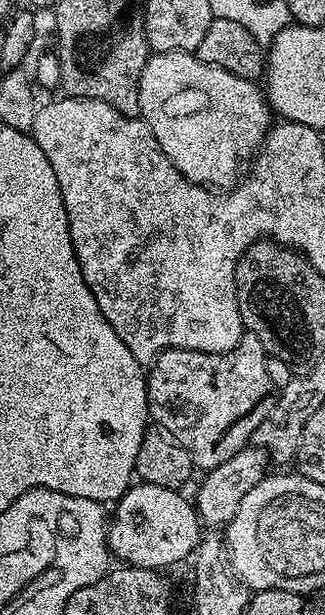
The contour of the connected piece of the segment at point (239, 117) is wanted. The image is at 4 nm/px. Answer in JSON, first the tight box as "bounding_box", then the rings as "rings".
{"bounding_box":[139,51,273,189],"rings":[[[157,51],[148,54],[147,64],[139,78],[139,115],[149,125],[165,157],[169,157],[172,165],[190,183],[212,189],[230,189],[240,182],[245,164],[263,146],[263,140],[273,126],[273,112],[267,96],[255,87],[258,86],[252,80],[225,73],[225,69],[201,61],[198,54]]]}

